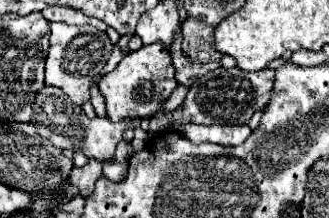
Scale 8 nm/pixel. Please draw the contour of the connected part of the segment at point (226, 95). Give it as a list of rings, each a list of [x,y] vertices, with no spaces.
[[[214,69],[202,79],[194,81],[182,107],[172,113],[156,113],[150,119],[150,133],[162,135],[176,131],[182,123],[200,123],[200,125],[244,125],[250,121],[254,111],[264,111],[270,103],[270,93],[274,87],[274,69],[264,69],[248,73],[242,69]]]

